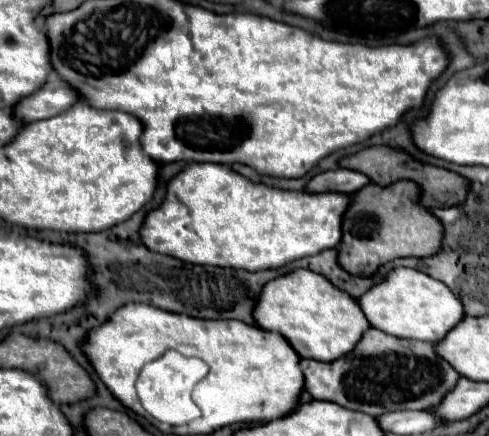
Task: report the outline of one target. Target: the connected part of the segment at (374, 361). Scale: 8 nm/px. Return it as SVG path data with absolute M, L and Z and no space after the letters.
M375 328L367 330L357 348L333 362L301 360L305 388L315 400L337 402L351 410L381 416L395 410L427 410L437 406L459 382L459 372L439 358L435 342L399 340Z

